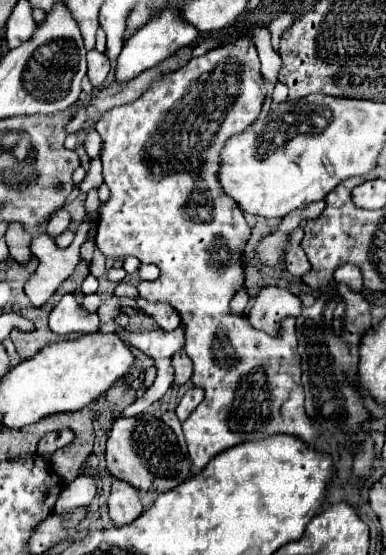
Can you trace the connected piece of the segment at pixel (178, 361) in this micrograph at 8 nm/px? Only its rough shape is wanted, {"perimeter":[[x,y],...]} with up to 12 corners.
{"perimeter":[[185,350],[173,356],[175,384],[189,382],[193,364]]}

